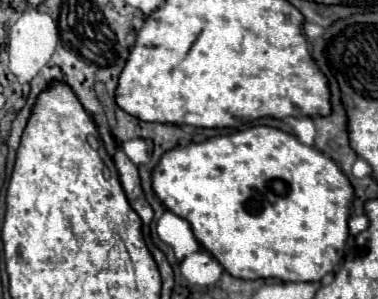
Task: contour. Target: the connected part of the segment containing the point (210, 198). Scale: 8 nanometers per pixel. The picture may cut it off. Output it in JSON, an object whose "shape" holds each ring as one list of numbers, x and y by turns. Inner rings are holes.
{"shape":[[253,126,253,128,241,130,241,132,235,132,229,136,215,136,215,138,205,140,205,142,199,142,199,144,191,142,187,146,177,146,177,148,165,152,163,158,159,160,157,168,153,170,153,190,167,204,167,210,185,218,191,224,193,234,199,238,201,246,207,252,211,252,217,262,221,262,225,272,229,272,235,278,243,278,243,280,275,278,275,280,283,280,283,282,319,282,325,274,329,274,341,262,341,258,345,254,345,242,349,236,347,224,351,218,351,202,353,202,353,186,351,186,349,178,323,152,319,152,313,146,301,144,295,136,285,134,277,128]]}

